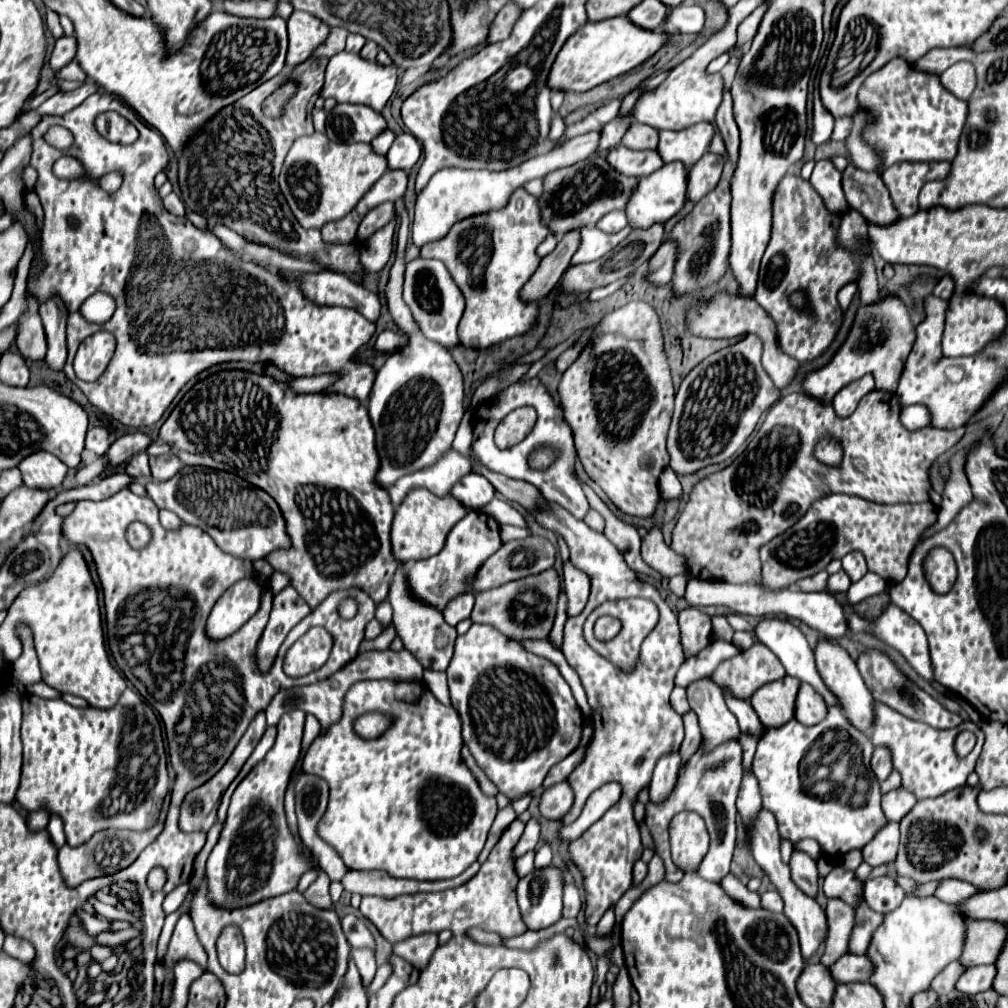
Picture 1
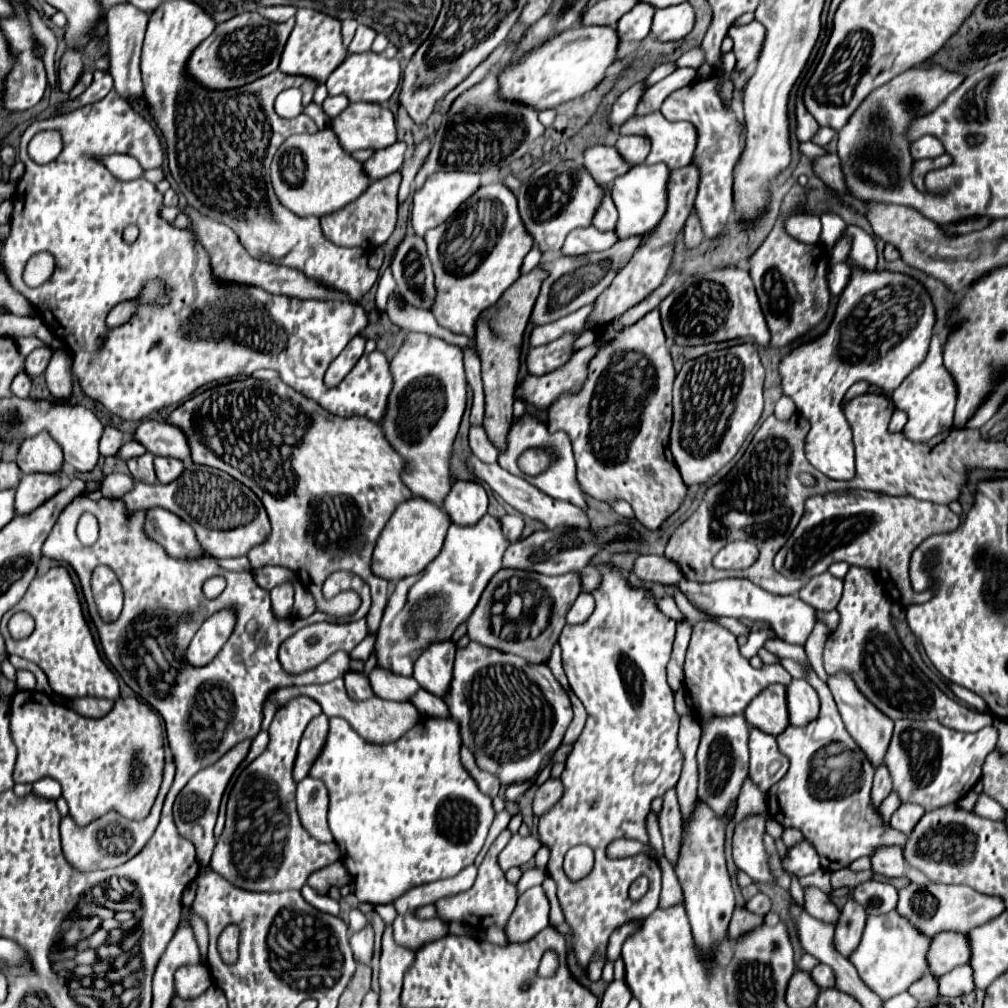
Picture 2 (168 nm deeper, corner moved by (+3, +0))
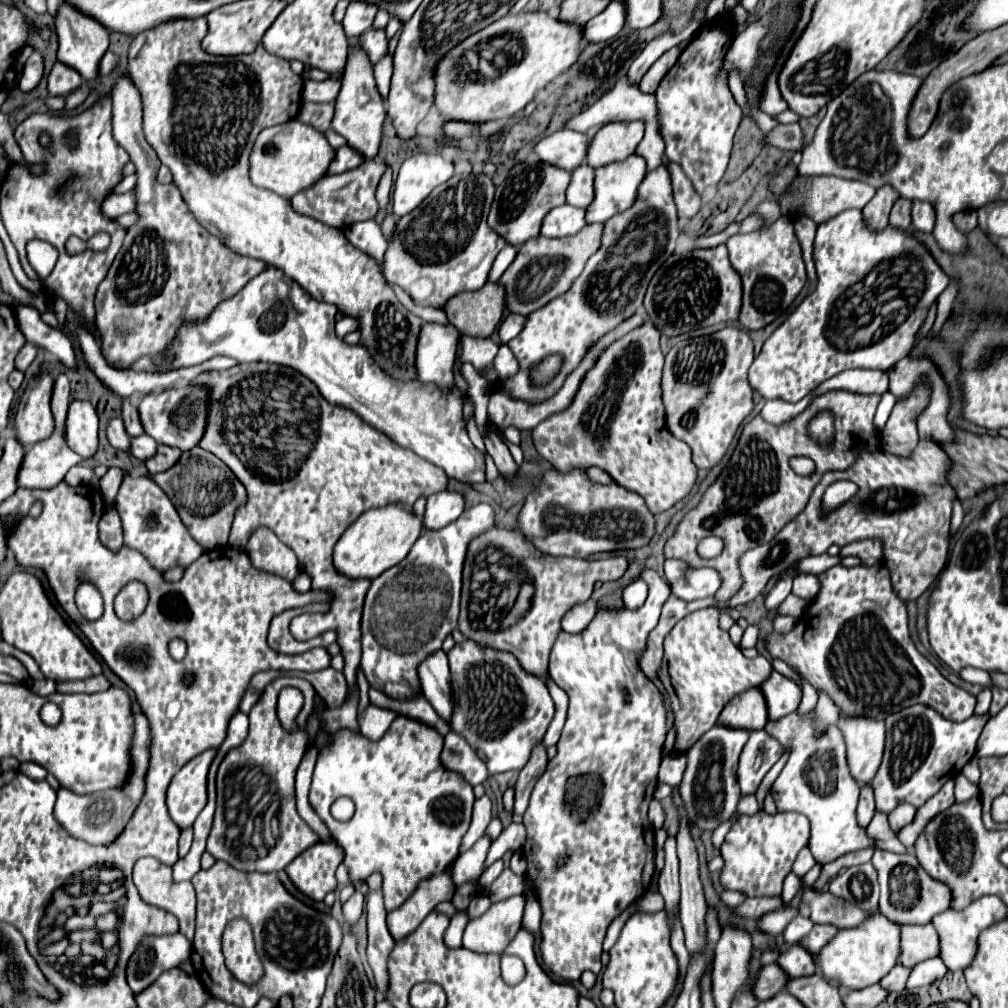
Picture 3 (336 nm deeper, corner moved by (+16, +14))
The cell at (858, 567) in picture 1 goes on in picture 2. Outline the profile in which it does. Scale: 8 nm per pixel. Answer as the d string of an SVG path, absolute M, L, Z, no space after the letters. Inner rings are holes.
M851 567L845 575L845 591L837 605L837 611L841 613L841 623L825 643L825 671L829 675L841 669L849 671L861 693L887 717L935 719L949 729L967 733L979 731L985 725L993 723L993 717L989 713L979 713L949 699L911 661L907 651L901 647L895 629L889 623L891 599L881 579L877 579L877 573L863 567Z

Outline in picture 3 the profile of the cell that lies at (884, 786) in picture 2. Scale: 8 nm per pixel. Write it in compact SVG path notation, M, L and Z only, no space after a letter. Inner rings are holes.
M864 785L860 791L860 803L858 803L858 823L866 829L868 821L872 821L874 813L874 793L870 785Z

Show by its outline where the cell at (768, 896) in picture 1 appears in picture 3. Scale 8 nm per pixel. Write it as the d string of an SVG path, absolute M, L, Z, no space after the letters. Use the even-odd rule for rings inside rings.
M722 891L720 893L720 901L726 905L726 907L736 907L744 901L744 895L742 893L736 893L736 891Z

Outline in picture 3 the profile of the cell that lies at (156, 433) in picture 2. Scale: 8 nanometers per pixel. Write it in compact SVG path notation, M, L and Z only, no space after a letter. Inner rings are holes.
M188 383L184 387L170 387L160 393L150 393L140 401L138 409L142 425L150 437L156 437L162 445L188 451L204 437L204 425L208 419L208 387Z

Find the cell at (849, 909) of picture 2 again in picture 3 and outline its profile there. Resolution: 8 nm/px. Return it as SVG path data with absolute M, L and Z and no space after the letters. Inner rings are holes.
M814 925L814 929L808 933L808 937L804 937L800 941L800 945L804 949L808 949L808 953L818 955L820 949L832 939L832 935L836 935L838 929L834 929L832 925Z

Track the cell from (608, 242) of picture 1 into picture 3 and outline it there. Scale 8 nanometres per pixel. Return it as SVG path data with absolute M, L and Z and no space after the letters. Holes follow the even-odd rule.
M562 205L556 209L550 209L550 213L542 221L540 233L544 237L566 237L578 233L586 225L584 221L584 209Z

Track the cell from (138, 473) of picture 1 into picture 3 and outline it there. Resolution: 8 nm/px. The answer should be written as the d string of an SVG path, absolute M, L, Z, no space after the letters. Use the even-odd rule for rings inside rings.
M140 435L140 437L132 439L132 455L142 459L142 461L150 459L156 453L156 447L158 447L156 441L152 437L148 437L148 435Z

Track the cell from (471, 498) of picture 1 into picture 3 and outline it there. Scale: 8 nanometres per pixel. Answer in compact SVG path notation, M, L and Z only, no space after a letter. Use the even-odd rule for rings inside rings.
M444 491L428 497L426 501L426 511L424 511L424 529L436 531L446 527L448 523L456 521L464 511L464 499L458 493Z

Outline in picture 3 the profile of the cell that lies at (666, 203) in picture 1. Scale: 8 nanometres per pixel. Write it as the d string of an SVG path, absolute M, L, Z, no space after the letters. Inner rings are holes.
M630 155L620 163L598 167L594 179L594 199L586 209L586 221L604 223L612 215L632 207L644 175L646 163L640 155Z

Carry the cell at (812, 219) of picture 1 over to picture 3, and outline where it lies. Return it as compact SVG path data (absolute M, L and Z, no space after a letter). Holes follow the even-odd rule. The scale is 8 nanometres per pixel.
M780 219L768 231L756 231L748 235L734 235L728 239L730 263L742 277L742 309L738 321L754 331L762 329L780 317L796 299L806 283L806 267L802 259L802 247L794 233L790 219Z

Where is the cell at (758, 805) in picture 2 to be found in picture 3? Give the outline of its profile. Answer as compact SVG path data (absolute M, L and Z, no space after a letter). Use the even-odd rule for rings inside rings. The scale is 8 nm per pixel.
M744 795L740 797L740 803L738 803L738 813L746 813L746 815L756 815L760 811L760 805L756 801L756 797L752 795Z

